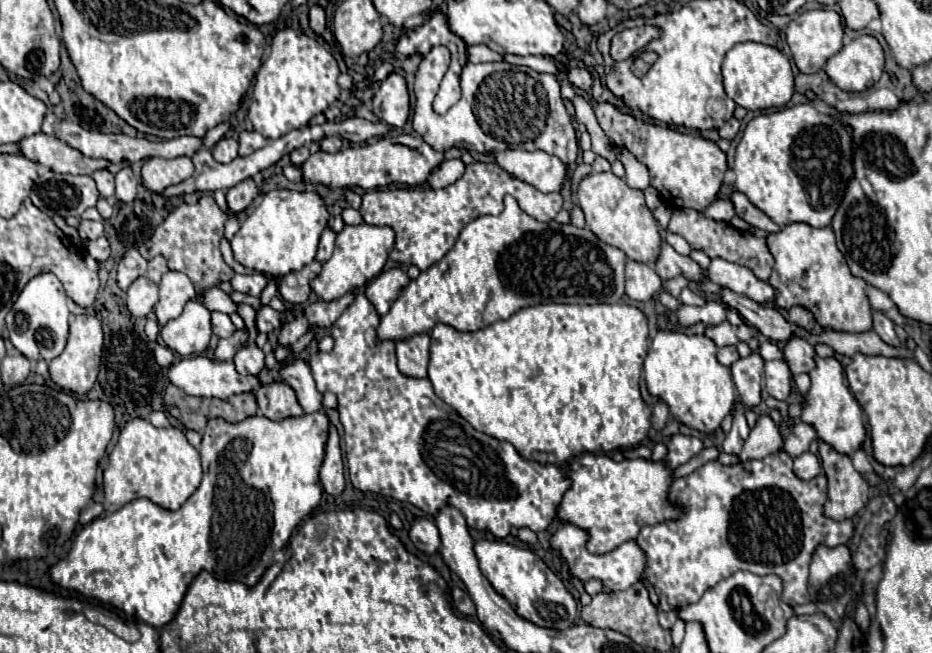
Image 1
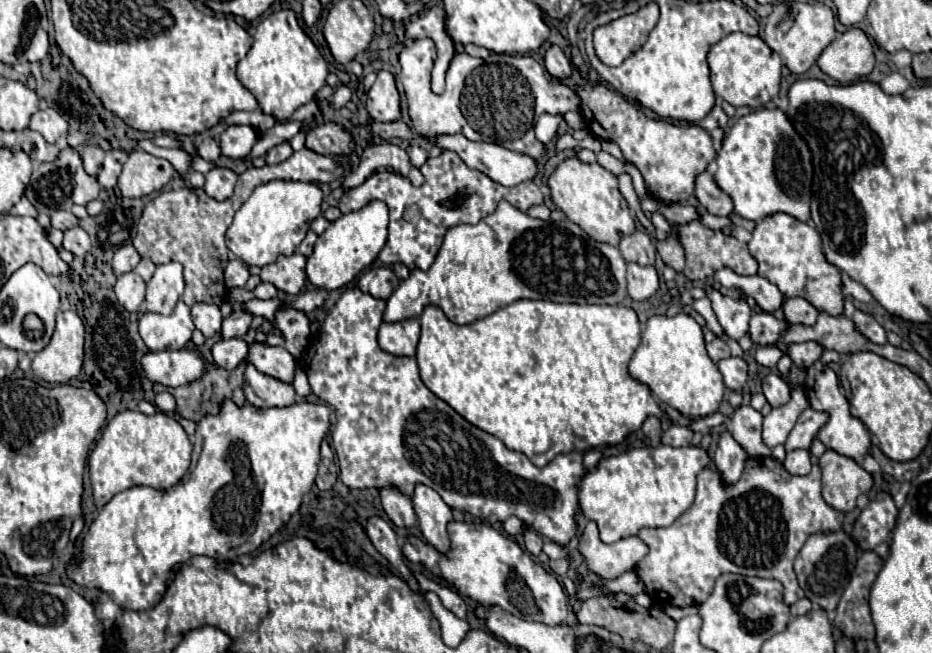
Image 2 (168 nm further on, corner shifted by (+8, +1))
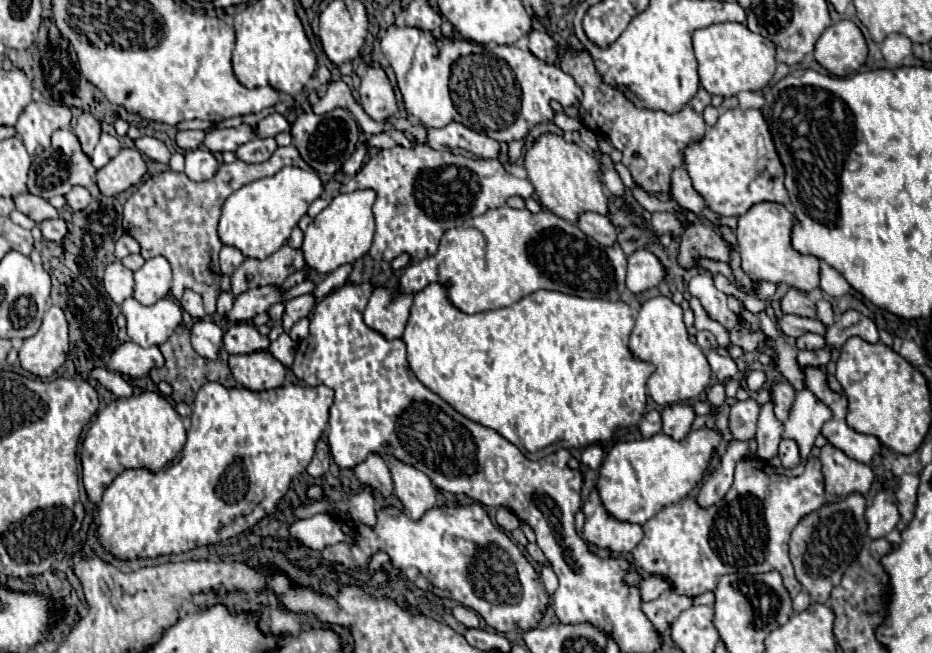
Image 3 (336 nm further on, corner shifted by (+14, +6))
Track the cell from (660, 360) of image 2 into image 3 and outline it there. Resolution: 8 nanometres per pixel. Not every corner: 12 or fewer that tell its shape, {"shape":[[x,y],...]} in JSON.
{"shape":[[667,296],[641,306],[633,358],[661,406],[701,398],[711,366]]}

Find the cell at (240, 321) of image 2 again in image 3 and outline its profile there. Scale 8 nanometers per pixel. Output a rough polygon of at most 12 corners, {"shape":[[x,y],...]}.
{"shape":[[275,286],[253,288],[235,298],[227,320],[247,322],[283,300]]}

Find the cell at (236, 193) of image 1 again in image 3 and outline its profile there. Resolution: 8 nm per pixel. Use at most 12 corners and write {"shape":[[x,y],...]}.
{"shape":[[209,150],[185,154],[185,174],[193,182],[211,180],[219,162]]}

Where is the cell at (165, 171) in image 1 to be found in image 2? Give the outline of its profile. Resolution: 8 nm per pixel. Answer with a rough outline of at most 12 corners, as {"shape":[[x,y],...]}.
{"shape":[[129,153],[117,187],[145,197],[169,183],[167,159]]}

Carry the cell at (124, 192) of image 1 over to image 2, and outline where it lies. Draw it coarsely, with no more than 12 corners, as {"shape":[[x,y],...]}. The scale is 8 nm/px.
{"shape":[[121,149],[105,153],[97,175],[101,187],[117,185],[127,153]]}

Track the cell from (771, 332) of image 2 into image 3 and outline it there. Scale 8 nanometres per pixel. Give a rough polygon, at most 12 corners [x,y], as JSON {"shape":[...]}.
{"shape":[[801,316],[777,318],[777,330],[799,338],[807,332],[825,334],[825,326]]}

